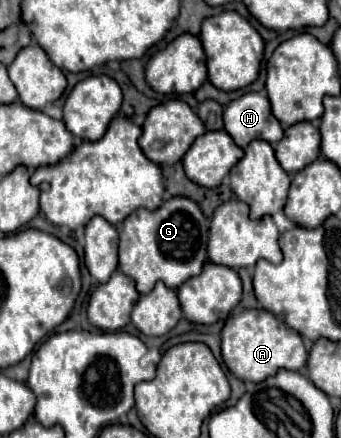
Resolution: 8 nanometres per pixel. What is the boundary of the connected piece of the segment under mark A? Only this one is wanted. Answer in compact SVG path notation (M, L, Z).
M263 308L243 310L225 322L221 332L221 352L227 368L237 378L249 382L263 382L265 378L277 374L279 368L301 370L307 362L307 350L301 336Z

